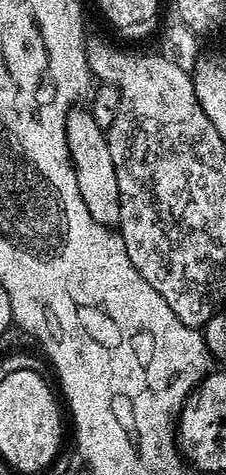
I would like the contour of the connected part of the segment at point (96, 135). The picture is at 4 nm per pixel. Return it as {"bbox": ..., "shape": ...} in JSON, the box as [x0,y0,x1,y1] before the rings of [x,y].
{"bbox":[66,108,120,227],"shape":[[[75,108],[66,116],[66,143],[70,162],[76,172],[76,188],[84,200],[84,208],[96,224],[117,227],[120,220],[120,184],[116,184],[116,168],[112,164],[112,152],[108,152],[106,130],[96,124],[89,109]]]}

